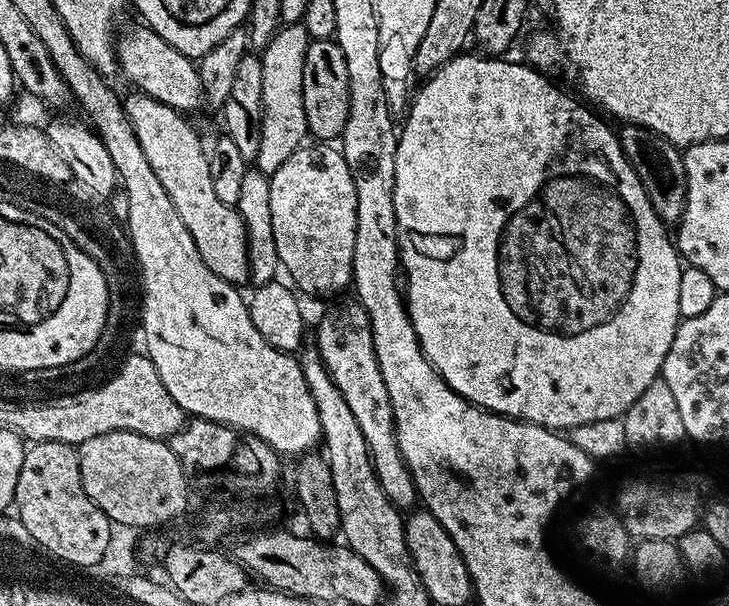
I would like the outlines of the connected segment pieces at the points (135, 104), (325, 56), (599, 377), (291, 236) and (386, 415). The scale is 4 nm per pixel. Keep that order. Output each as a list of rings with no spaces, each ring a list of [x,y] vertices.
[[[132,94],[122,105],[132,121],[138,146],[142,146],[146,162],[150,162],[150,170],[154,170],[158,182],[166,186],[174,210],[178,210],[182,222],[186,222],[186,230],[190,230],[190,238],[194,238],[194,246],[198,246],[198,254],[202,254],[202,262],[226,282],[243,285],[249,279],[247,230],[235,207],[215,196],[214,185],[210,183],[208,152],[205,145],[204,148],[200,145],[195,130],[181,113],[149,96]]]
[[[335,39],[312,40],[306,50],[306,66],[302,69],[302,102],[306,106],[306,122],[309,133],[320,142],[336,142],[344,135],[346,118],[350,110],[350,94],[348,93],[348,75],[346,74],[346,58],[342,58],[342,50]]]
[[[459,54],[446,62],[441,71],[433,72],[423,81],[424,84],[416,92],[416,97],[411,97],[408,111],[402,121],[396,141],[396,177],[394,178],[394,218],[396,219],[396,251],[398,264],[402,269],[402,276],[408,279],[408,292],[406,288],[406,307],[408,317],[418,336],[418,342],[424,351],[424,357],[438,370],[438,374],[453,390],[470,403],[488,412],[496,412],[499,416],[508,416],[512,420],[524,420],[528,424],[537,424],[543,428],[553,430],[571,430],[580,426],[582,422],[602,422],[602,418],[623,417],[624,412],[636,401],[638,394],[650,386],[661,375],[664,359],[670,350],[670,342],[674,342],[676,327],[680,325],[681,315],[678,310],[678,282],[682,271],[682,257],[670,235],[664,221],[658,218],[654,206],[650,206],[650,198],[646,198],[646,190],[634,174],[630,162],[620,145],[619,135],[611,132],[594,113],[591,107],[585,106],[579,99],[567,96],[556,84],[551,84],[544,77],[543,71],[532,67],[531,63],[515,64],[509,58],[481,58]]]
[[[306,144],[269,177],[276,252],[299,293],[326,296],[352,281],[357,194],[343,153],[330,144]]]
[[[349,298],[321,314],[320,321],[316,324],[314,347],[318,350],[334,386],[338,386],[342,398],[346,398],[346,406],[350,406],[351,413],[357,419],[386,498],[401,510],[411,509],[411,504],[418,500],[416,483],[412,481],[410,470],[398,450],[390,394],[386,394],[386,382],[382,382],[382,370],[378,370],[370,320],[359,300]]]

